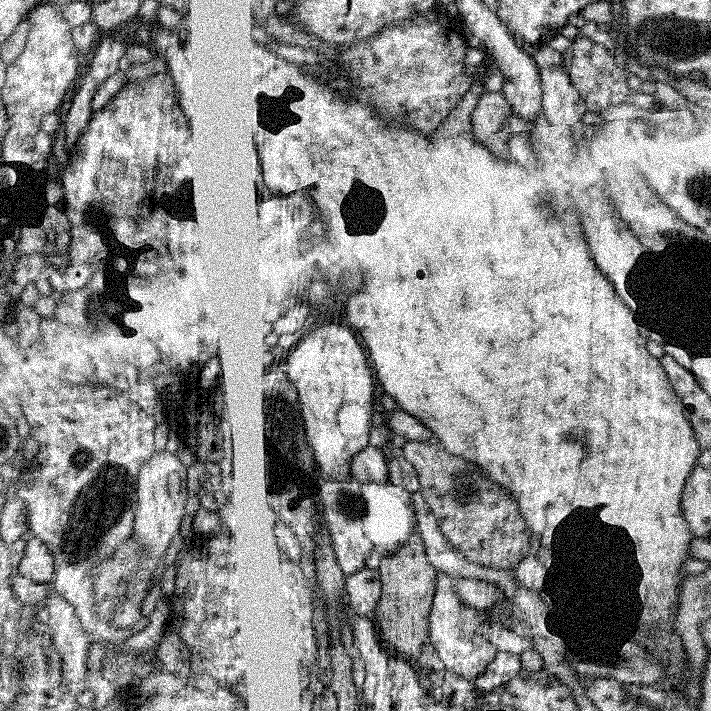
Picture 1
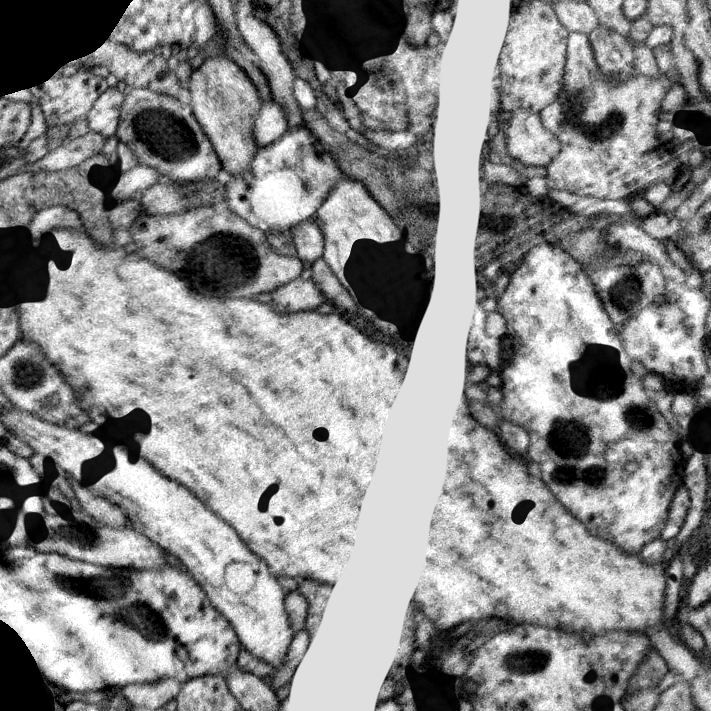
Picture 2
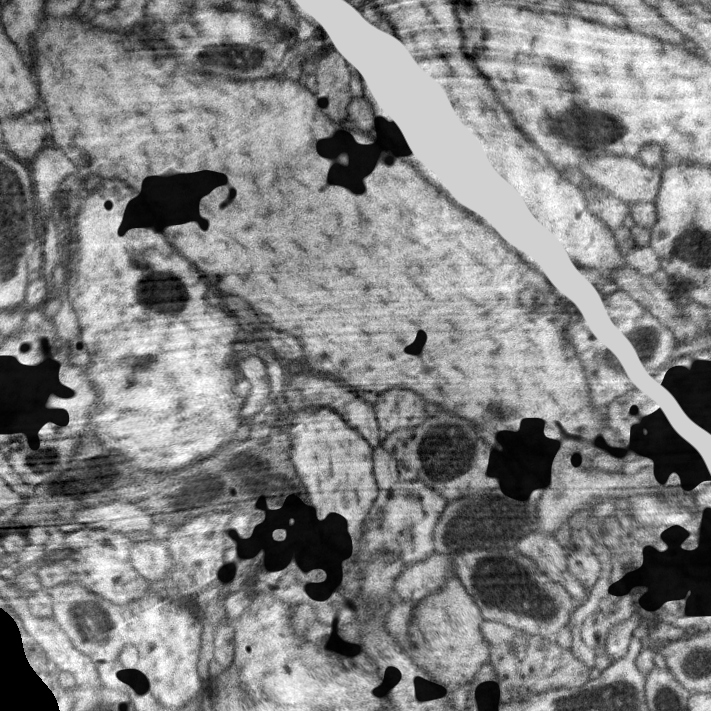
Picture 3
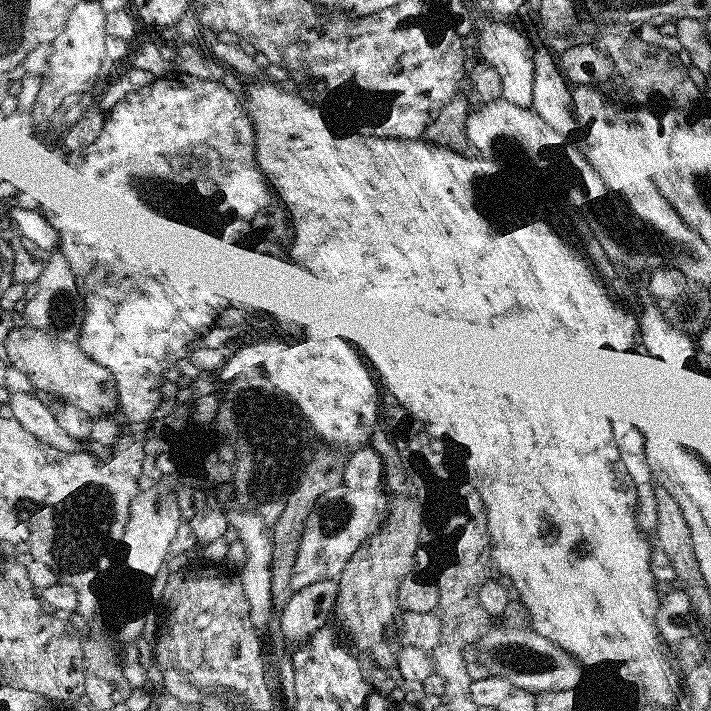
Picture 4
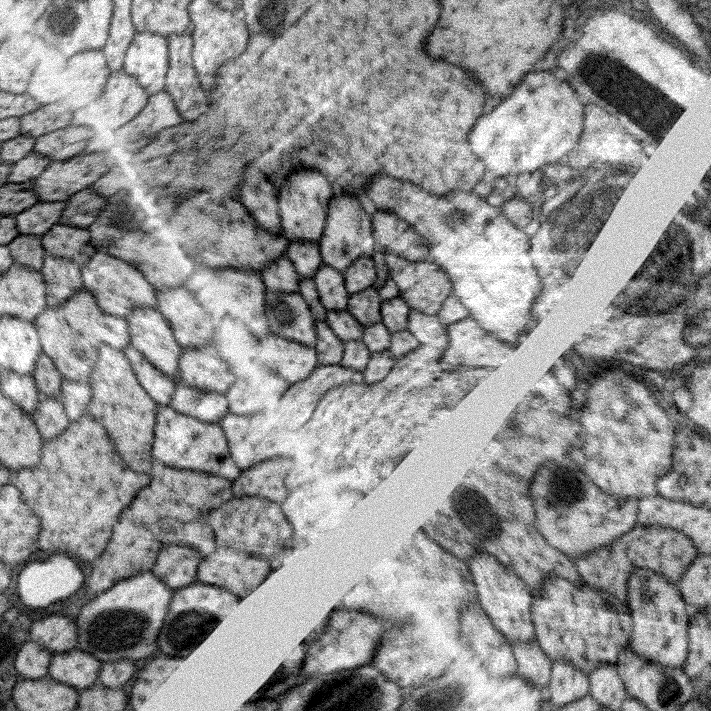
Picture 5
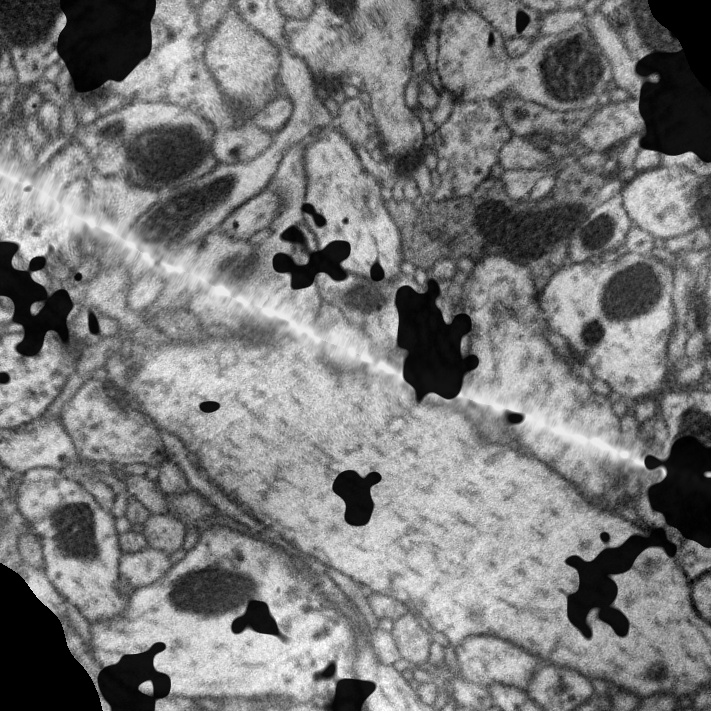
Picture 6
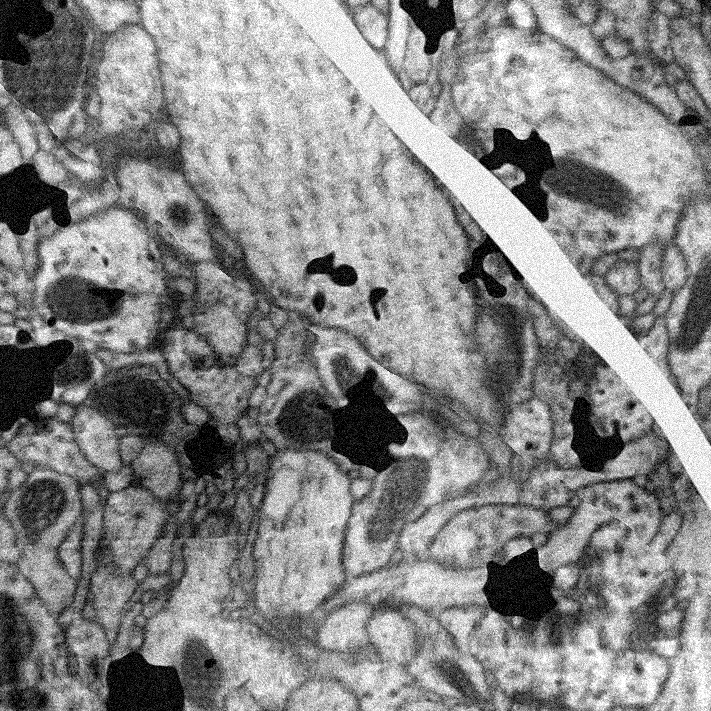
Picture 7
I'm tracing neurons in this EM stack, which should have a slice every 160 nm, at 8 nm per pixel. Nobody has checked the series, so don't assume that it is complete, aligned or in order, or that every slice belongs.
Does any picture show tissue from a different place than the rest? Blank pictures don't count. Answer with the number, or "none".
5

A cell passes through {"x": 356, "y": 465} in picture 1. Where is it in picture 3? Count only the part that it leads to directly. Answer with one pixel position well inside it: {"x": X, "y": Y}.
{"x": 386, "y": 470}

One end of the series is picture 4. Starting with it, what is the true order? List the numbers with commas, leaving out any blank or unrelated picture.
4, 1, 2, 3, 6, 7

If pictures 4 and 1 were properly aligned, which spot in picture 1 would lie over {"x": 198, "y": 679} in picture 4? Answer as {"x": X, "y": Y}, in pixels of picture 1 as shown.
{"x": 216, "y": 679}

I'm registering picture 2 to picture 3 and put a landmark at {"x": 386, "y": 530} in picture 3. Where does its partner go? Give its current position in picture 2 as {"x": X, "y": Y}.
{"x": 293, "y": 181}

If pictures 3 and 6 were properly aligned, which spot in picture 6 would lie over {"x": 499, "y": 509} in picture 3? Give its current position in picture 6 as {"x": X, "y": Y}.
{"x": 163, "y": 233}

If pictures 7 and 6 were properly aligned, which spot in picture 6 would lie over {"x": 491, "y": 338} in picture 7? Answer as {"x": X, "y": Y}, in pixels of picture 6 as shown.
{"x": 220, "y": 451}

